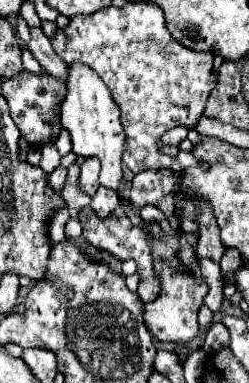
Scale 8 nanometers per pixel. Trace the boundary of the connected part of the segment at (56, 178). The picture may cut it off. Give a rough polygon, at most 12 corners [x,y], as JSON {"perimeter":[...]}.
{"perimeter":[[59,165],[49,175],[49,185],[57,191],[63,189],[67,169]]}

